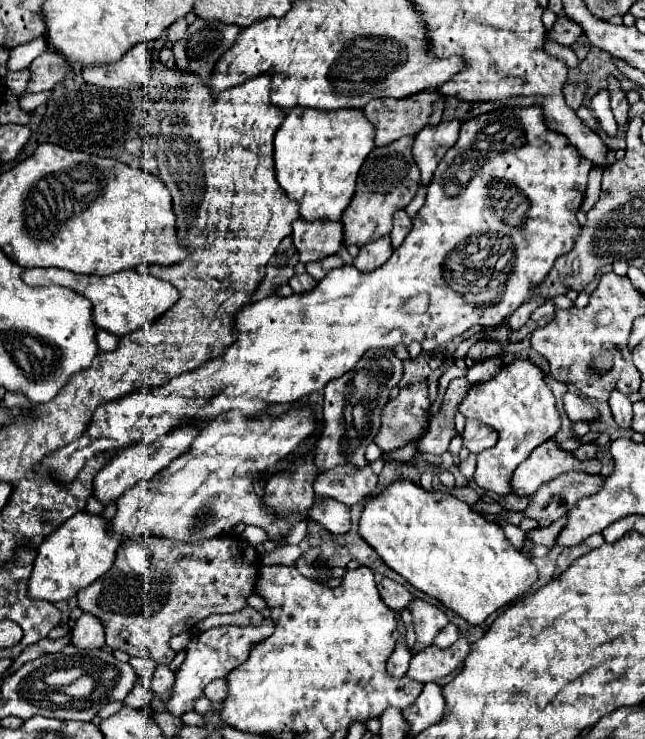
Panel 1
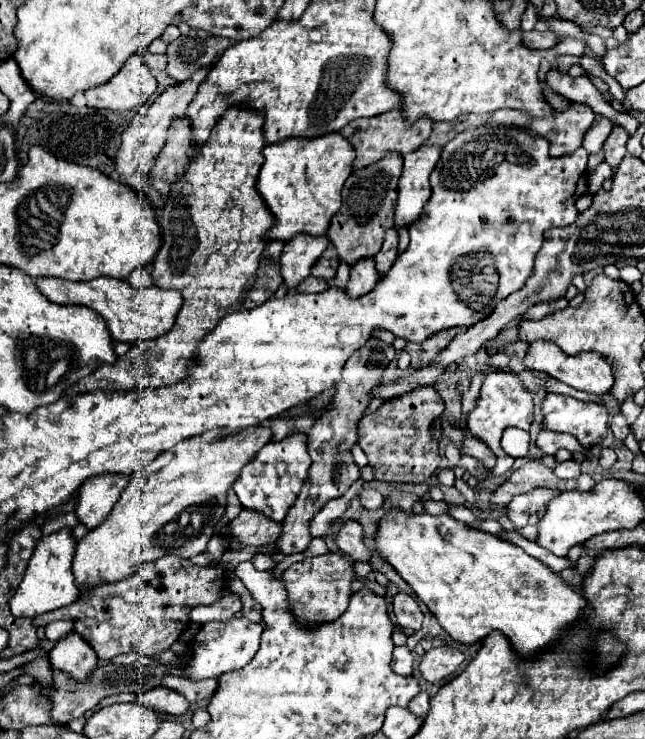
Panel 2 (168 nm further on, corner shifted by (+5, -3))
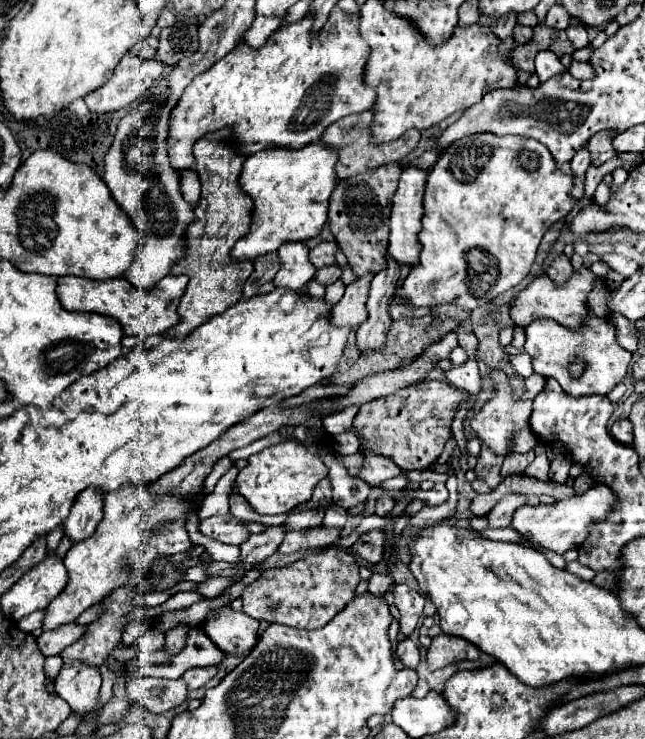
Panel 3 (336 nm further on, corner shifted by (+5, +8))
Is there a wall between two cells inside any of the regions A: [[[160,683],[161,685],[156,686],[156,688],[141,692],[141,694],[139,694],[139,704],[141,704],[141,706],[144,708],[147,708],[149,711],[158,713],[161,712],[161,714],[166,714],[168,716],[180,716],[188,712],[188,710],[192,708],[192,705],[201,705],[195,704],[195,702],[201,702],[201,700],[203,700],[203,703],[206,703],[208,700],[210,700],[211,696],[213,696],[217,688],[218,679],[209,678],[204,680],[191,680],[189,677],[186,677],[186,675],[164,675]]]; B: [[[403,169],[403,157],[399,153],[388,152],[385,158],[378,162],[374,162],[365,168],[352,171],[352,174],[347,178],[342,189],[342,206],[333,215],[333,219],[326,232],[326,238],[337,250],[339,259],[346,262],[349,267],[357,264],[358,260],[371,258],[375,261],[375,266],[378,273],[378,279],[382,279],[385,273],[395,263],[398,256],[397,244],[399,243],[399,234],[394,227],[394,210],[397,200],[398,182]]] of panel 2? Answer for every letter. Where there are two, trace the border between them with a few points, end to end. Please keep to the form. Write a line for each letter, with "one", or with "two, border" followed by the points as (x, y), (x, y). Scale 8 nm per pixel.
A: two, border (161, 685), (163, 684), (177, 691), (191, 705)
B: two, border (393, 227), (391, 226), (385, 232), (382, 244), (374, 258)

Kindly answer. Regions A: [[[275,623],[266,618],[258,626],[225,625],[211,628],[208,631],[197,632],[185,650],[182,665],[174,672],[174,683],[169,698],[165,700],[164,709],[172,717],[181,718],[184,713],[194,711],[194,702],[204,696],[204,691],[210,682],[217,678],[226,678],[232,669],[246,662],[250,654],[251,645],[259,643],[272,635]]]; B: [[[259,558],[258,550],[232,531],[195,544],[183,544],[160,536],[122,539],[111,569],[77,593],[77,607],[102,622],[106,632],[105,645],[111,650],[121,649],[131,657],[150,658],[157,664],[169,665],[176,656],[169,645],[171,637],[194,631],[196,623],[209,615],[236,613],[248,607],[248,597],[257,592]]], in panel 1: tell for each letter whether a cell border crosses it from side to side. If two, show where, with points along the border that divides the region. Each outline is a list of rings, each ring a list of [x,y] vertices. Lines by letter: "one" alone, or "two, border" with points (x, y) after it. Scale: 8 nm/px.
A: one
B: one

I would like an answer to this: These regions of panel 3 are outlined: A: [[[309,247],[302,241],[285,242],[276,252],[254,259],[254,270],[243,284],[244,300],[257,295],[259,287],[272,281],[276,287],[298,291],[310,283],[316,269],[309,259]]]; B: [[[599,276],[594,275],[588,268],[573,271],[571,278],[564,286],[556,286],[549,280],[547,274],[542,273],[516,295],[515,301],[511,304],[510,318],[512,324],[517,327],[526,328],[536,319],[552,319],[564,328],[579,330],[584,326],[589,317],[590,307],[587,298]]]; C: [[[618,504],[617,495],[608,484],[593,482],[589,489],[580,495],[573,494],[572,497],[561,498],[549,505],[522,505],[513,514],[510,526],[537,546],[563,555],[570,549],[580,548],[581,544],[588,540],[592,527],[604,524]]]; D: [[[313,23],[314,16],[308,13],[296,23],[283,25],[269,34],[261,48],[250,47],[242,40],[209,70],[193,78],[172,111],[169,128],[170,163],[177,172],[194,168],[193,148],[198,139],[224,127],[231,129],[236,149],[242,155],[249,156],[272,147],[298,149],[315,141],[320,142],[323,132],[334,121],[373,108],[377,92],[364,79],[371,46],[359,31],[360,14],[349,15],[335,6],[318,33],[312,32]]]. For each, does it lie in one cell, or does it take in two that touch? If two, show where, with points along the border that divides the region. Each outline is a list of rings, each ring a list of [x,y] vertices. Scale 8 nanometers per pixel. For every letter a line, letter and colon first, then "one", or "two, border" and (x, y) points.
A: two, border (276, 252), (278, 269), (272, 281)
B: one
C: one
D: one

